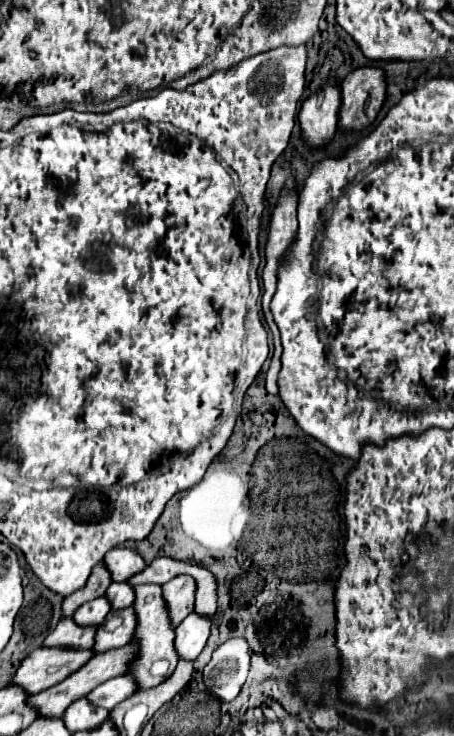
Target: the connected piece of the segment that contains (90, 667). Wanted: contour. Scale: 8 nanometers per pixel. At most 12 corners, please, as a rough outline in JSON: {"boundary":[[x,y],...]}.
{"boundary":[[135,646],[93,656],[27,698],[39,718],[61,718],[91,688],[127,672]]}

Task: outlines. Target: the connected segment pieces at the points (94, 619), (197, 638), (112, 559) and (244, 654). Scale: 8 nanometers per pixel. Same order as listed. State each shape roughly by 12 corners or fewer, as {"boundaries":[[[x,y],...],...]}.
{"boundaries":[[[101,596],[83,604],[73,620],[79,626],[99,626],[111,608]],[[195,612],[175,630],[179,660],[195,660],[211,620]],[[113,548],[105,568],[113,582],[127,582],[145,568],[131,548]],[[243,638],[221,644],[203,682],[223,702],[237,698],[249,672]]]}

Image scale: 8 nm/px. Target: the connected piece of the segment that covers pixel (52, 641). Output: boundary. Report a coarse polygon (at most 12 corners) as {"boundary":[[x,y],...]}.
{"boundary":[[61,620],[45,648],[87,650],[95,628]]}

